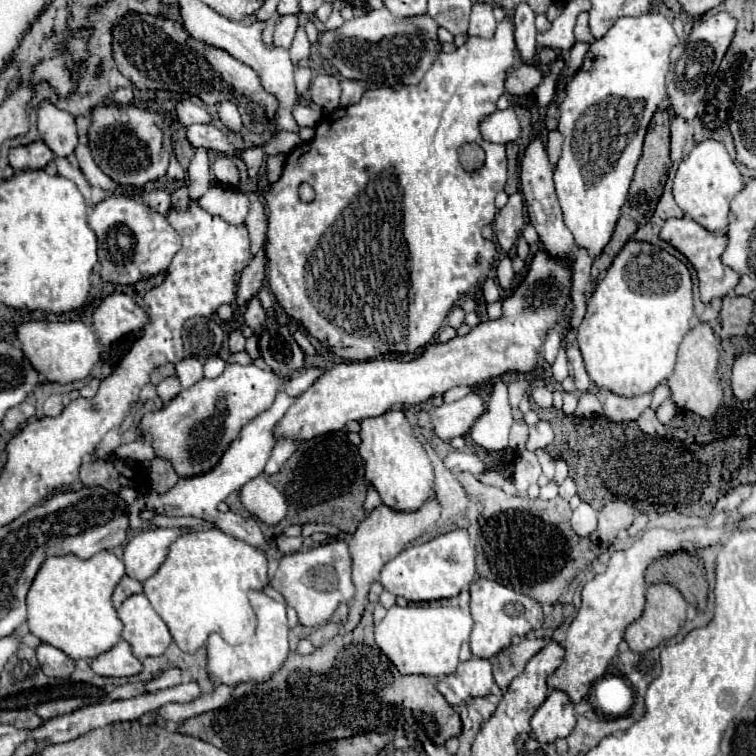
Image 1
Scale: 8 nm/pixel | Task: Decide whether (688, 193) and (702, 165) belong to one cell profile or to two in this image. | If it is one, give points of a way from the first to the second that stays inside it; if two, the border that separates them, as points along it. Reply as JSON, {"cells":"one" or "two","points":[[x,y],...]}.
{"cells":"one","points":[[700,180]]}

